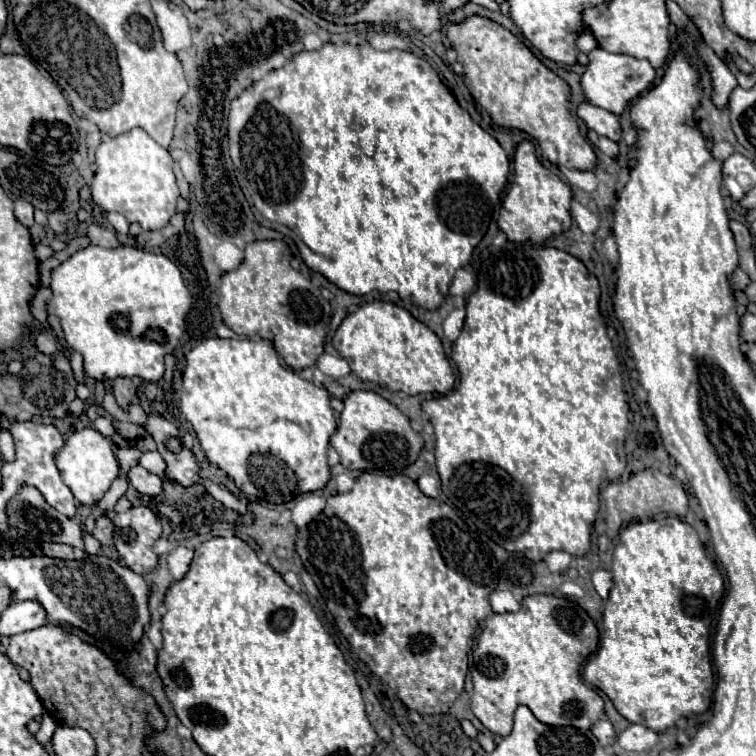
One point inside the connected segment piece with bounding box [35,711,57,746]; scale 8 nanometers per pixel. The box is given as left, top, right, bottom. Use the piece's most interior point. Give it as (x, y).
(48, 725)

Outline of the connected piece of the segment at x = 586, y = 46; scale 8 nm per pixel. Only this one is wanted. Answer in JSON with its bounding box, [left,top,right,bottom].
[577,32,599,54]

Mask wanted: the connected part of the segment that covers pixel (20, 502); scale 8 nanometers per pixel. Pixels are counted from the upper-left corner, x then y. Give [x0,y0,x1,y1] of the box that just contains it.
[5,484,83,548]

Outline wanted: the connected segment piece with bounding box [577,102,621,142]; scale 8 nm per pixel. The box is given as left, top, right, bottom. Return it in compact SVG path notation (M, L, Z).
M583 102L577 108L577 114L599 136L605 136L605 138L609 138L613 142L621 140L621 124L619 124L619 118L615 114L603 110L603 108L597 108L597 106L589 104L589 102Z

